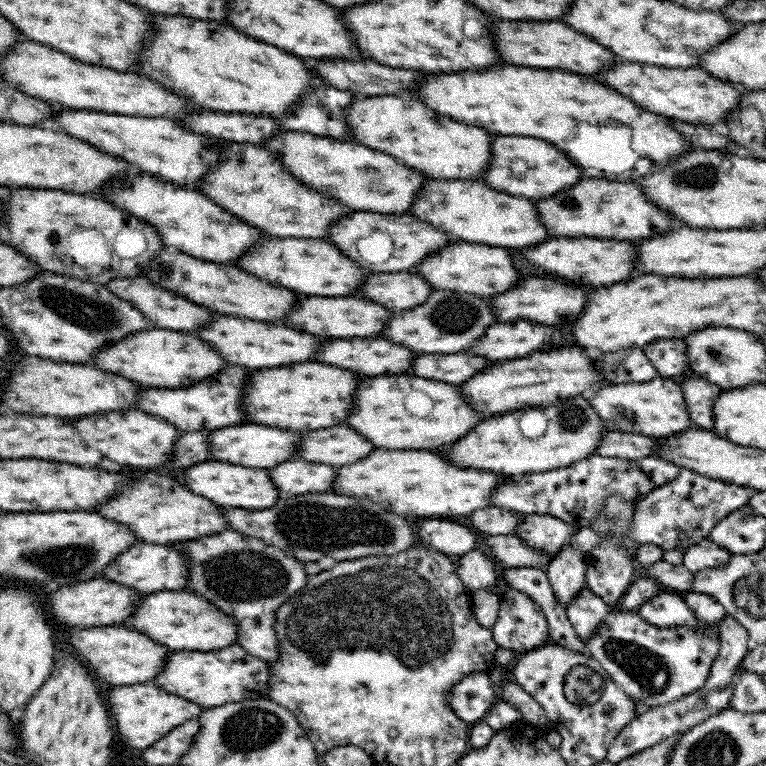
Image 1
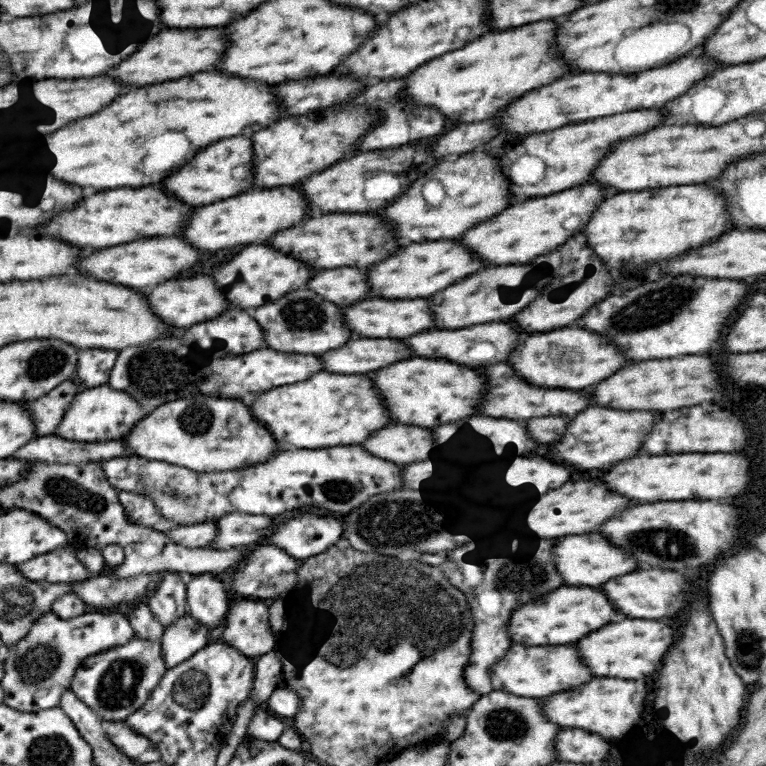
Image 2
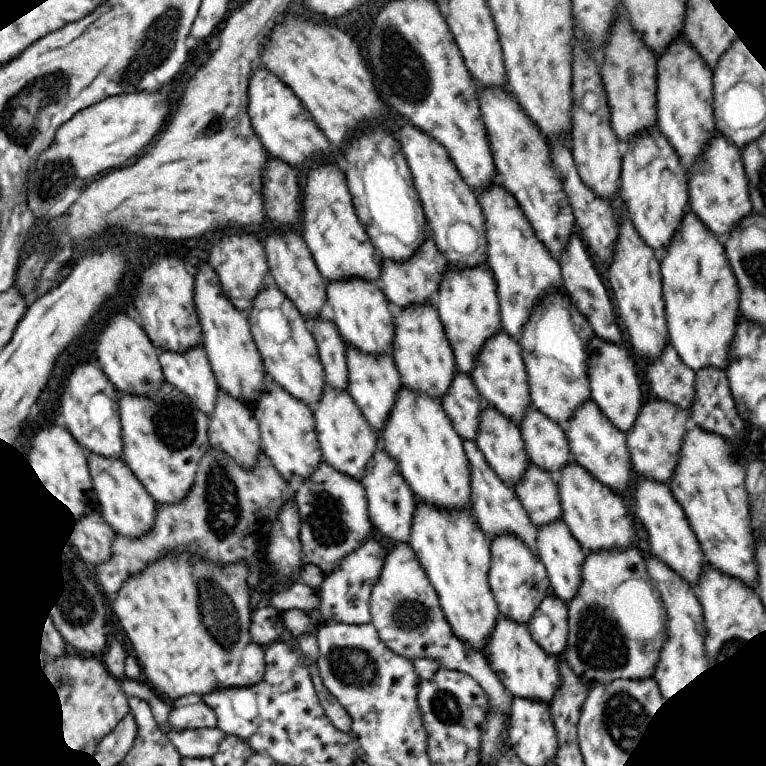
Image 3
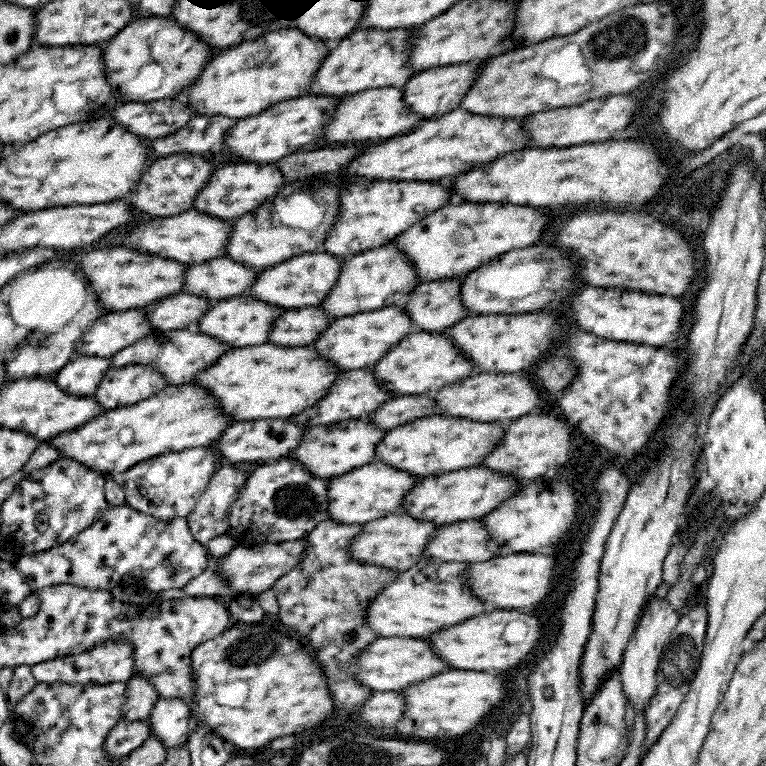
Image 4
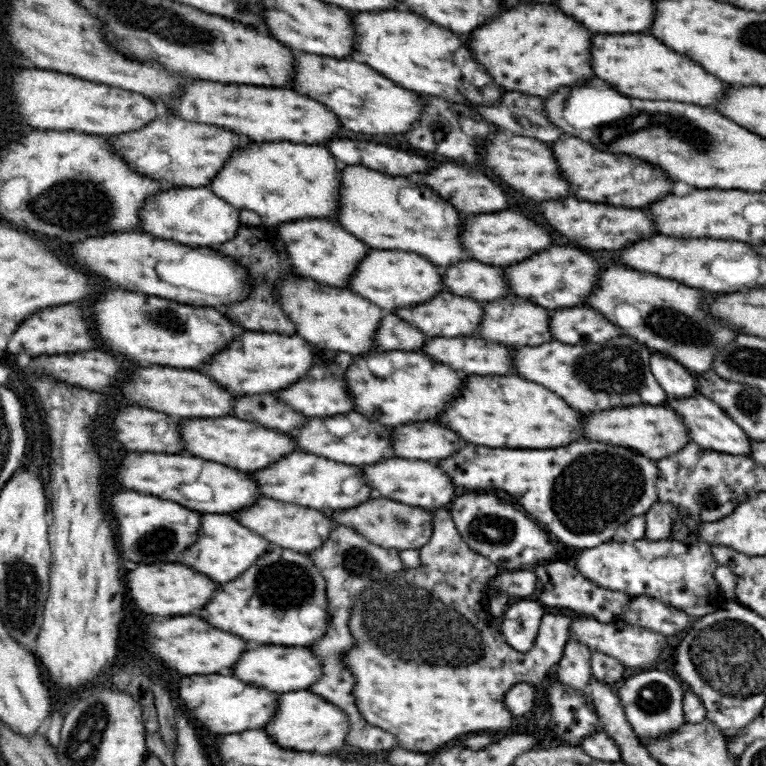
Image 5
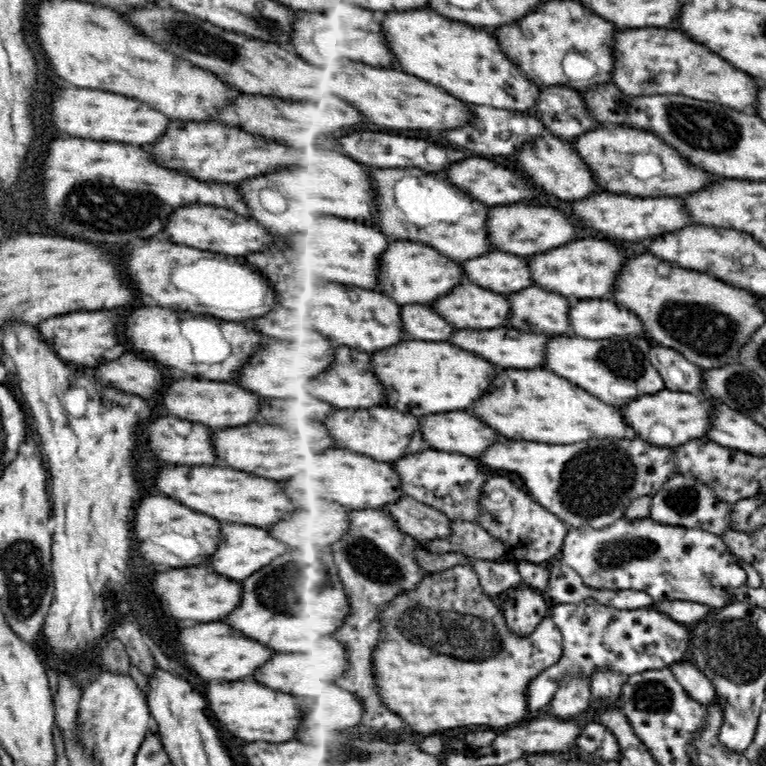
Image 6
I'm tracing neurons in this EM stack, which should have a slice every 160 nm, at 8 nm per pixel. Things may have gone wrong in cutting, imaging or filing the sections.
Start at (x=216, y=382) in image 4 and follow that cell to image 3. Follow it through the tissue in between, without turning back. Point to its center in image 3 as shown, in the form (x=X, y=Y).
(x=417, y=436)

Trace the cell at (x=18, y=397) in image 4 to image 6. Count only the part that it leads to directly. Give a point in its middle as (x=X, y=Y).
(x=668, y=420)

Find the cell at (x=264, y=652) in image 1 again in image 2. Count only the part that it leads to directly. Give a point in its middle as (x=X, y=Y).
(x=497, y=573)

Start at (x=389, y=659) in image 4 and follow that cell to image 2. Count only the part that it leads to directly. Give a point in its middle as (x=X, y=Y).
(x=535, y=672)

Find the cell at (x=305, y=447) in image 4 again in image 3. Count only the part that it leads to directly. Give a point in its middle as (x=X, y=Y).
(x=344, y=439)

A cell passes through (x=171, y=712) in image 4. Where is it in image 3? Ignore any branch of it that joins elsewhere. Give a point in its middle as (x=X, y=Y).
(x=193, y=743)

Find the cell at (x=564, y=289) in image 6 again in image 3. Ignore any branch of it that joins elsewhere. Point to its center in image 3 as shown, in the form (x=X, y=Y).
(x=596, y=518)

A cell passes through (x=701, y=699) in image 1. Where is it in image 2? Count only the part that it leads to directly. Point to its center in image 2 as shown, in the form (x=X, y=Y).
(x=142, y=750)

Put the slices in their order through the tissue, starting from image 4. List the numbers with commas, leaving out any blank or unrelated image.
4, 3, 6, 5, 2, 1

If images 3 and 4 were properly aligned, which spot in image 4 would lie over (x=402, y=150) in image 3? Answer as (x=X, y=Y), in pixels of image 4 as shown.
(x=567, y=240)

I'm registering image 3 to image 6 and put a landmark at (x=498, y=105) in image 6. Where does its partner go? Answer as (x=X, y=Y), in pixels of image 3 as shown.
(x=672, y=331)

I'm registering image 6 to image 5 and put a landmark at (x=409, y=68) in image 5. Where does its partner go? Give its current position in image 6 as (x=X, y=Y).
(x=409, y=60)

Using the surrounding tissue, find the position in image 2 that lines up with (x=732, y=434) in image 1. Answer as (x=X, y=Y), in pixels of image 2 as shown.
(x=34, y=442)

